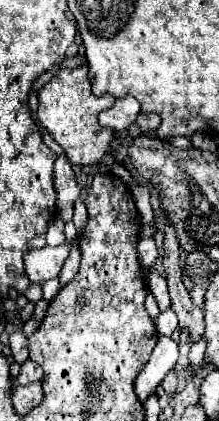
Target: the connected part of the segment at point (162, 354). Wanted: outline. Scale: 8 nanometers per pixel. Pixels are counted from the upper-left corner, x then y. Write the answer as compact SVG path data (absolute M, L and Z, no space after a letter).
M159 336L159 342L149 362L141 368L141 372L135 378L135 394L139 402L145 402L149 396L157 392L157 386L175 364L177 358L173 358L173 340L169 336Z

